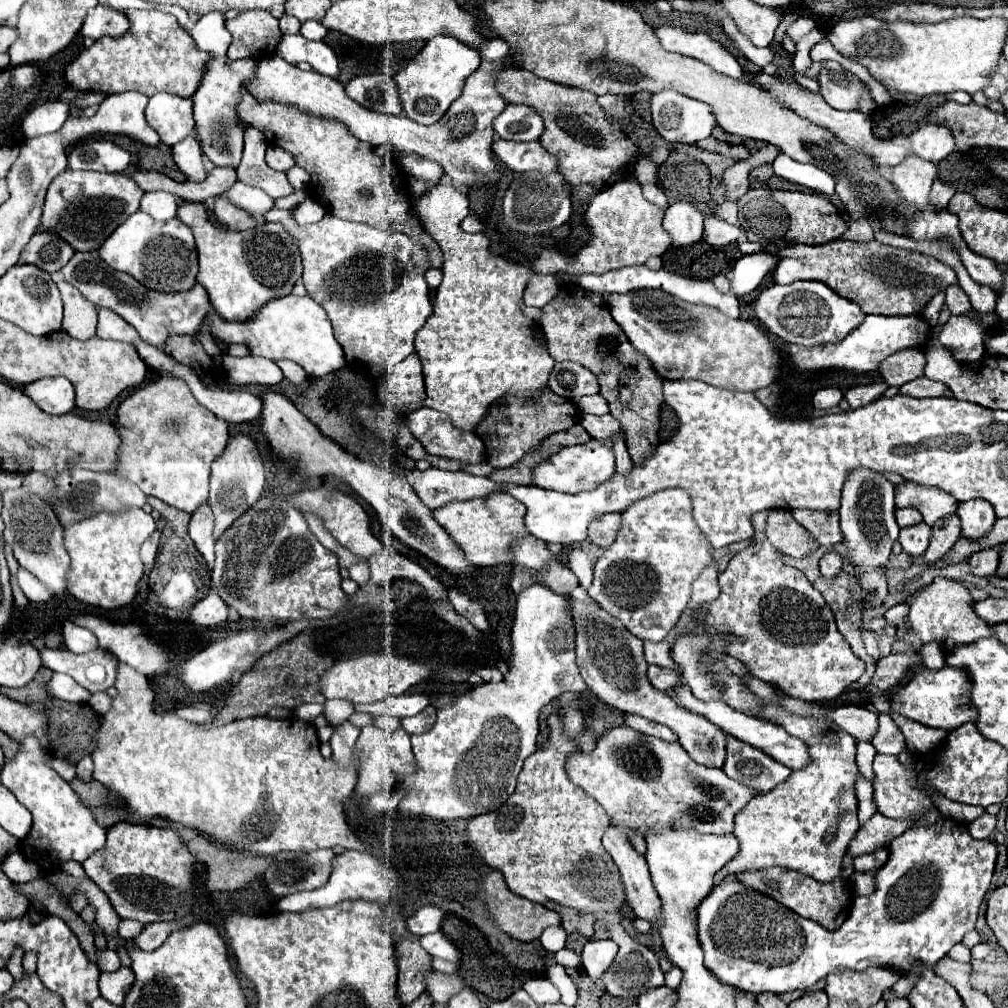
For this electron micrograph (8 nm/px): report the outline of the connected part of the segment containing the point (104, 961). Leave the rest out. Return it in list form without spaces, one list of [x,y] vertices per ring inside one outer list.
[[[95,950],[97,954],[97,966],[101,972],[115,972],[121,968],[121,960],[119,954],[115,950]]]

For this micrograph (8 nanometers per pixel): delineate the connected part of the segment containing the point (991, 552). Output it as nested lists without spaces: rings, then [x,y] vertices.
[[[989,548],[989,550],[975,552],[975,554],[969,558],[971,572],[973,572],[975,576],[995,576],[997,556],[999,556],[999,554],[1001,554],[1001,548]]]

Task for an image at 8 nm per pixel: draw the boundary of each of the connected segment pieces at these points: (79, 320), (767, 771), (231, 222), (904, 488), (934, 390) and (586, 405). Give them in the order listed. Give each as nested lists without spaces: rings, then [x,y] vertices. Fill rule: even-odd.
[[[59,282],[57,288],[65,304],[63,330],[75,340],[89,340],[91,336],[95,336],[97,308],[89,304],[89,300],[85,300],[85,296],[69,282]]]
[[[727,736],[729,756],[725,760],[725,774],[759,794],[771,792],[777,784],[785,782],[791,774],[791,768],[775,762],[771,756],[753,748],[751,744],[741,744],[741,740],[733,740]]]
[[[225,194],[215,198],[215,210],[213,212],[215,212],[215,218],[231,230],[247,230],[247,228],[257,226],[257,220],[247,210],[229,202],[229,198]]]
[[[913,482],[895,486],[895,504],[897,508],[905,508],[905,506],[917,508],[929,526],[933,526],[939,518],[953,514],[959,506],[957,500],[953,500],[953,496],[937,488],[925,488]]]
[[[925,376],[917,378],[917,380],[911,380],[907,384],[901,386],[899,390],[901,394],[907,394],[907,396],[913,396],[913,398],[927,398],[927,396],[951,396],[951,390],[947,388],[947,384],[943,382],[933,382]]]
[[[599,394],[575,398],[573,402],[575,402],[575,406],[577,406],[583,414],[607,414],[607,412],[609,412],[607,400],[605,400],[603,396],[599,396]]]

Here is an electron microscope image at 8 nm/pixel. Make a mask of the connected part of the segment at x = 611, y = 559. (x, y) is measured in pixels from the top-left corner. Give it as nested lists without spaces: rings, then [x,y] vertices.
[[[681,488],[659,490],[621,512],[617,538],[595,564],[589,596],[619,618],[633,636],[661,642],[685,612],[689,588],[709,560],[713,560],[713,548],[691,516],[689,494]]]

